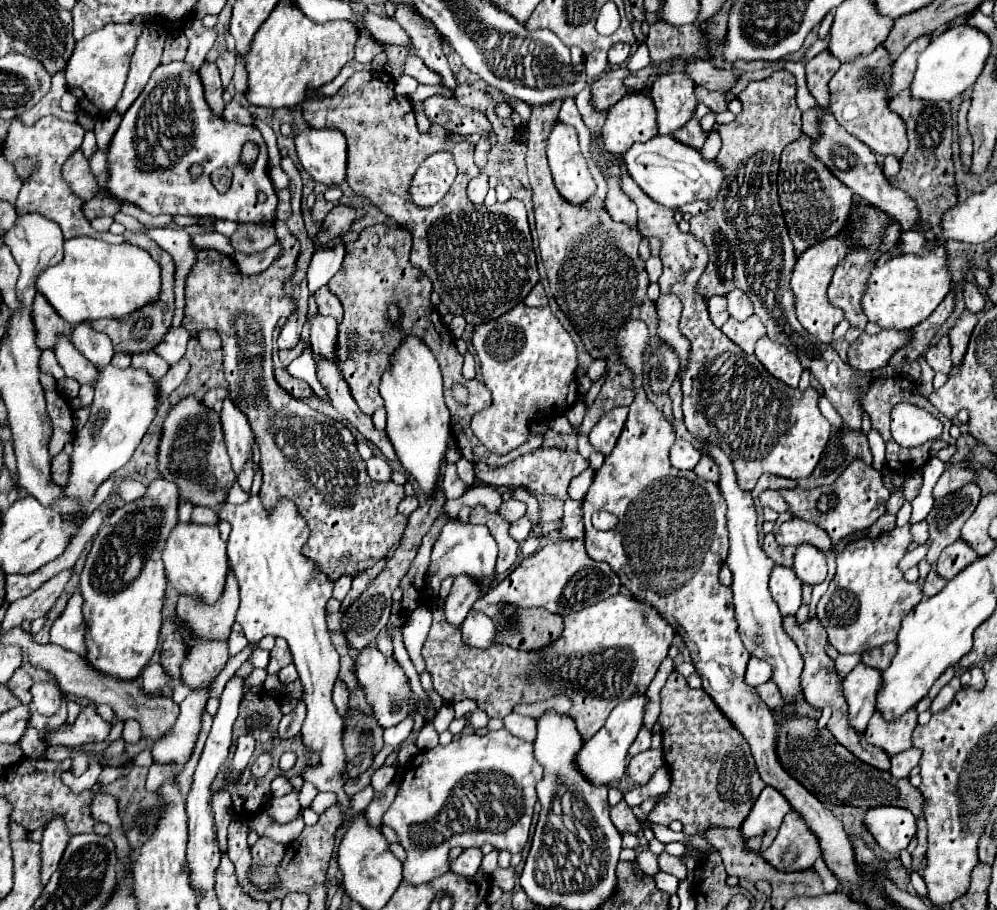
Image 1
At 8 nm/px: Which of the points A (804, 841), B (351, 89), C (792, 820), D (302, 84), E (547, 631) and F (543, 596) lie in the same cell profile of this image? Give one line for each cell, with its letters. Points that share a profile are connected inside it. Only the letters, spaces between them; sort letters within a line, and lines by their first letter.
A C
B
D
E
F

